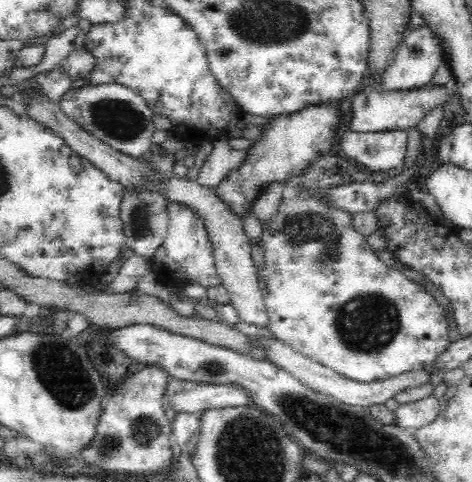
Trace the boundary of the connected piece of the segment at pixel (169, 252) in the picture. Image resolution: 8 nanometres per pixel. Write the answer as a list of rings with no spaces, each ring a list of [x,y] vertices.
[[[177,203],[167,204],[167,214],[164,240],[150,257],[150,271],[162,284],[181,289],[189,283],[198,284],[206,290],[223,286],[204,221],[190,207]]]

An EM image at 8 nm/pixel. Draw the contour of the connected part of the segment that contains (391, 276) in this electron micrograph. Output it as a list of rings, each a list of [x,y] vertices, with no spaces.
[[[294,186],[294,196],[282,196],[280,202],[276,204],[276,210],[262,222],[261,246],[264,250],[265,268],[265,287],[262,289],[263,302],[268,317],[271,319],[270,333],[284,341],[294,349],[308,355],[310,358],[324,364],[328,368],[343,374],[345,377],[357,380],[358,382],[372,382],[395,377],[404,374],[409,370],[420,370],[429,362],[432,362],[437,356],[440,356],[450,346],[450,327],[448,327],[448,314],[442,304],[438,304],[434,297],[430,295],[424,286],[421,286],[408,278],[402,270],[396,270],[380,260],[379,250],[376,250],[372,244],[366,241],[365,236],[360,230],[357,230],[355,223],[355,213],[345,210],[342,206],[337,206],[331,198],[328,190],[322,188],[308,188],[308,186]]]

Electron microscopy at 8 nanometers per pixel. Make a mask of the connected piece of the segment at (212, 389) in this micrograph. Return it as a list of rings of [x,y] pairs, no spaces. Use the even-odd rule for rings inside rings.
[[[170,379],[165,382],[161,394],[162,408],[172,410],[174,414],[192,414],[201,415],[210,410],[216,410],[226,407],[238,407],[248,403],[247,398],[236,388],[231,386],[210,386],[196,383],[194,381],[179,381]]]

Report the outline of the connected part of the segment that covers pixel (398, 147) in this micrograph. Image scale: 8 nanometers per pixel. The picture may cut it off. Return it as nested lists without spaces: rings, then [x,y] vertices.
[[[346,131],[337,139],[344,156],[356,160],[366,170],[385,175],[403,166],[407,146],[406,131]]]

